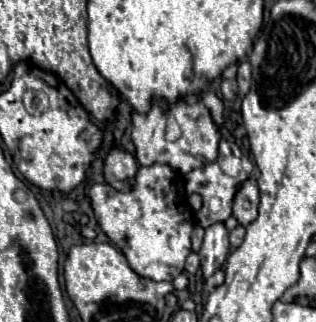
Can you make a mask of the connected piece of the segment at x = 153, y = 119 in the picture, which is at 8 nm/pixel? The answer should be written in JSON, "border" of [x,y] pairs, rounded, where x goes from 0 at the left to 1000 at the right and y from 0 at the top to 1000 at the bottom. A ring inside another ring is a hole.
{"border":[[[494,311],[481,323],[481,342],[468,354],[424,354],[418,360],[418,435],[430,447],[430,497],[443,516],[481,516],[481,509],[532,509],[544,528],[570,540],[595,540],[614,522],[639,522],[690,491],[690,441],[696,410],[684,385],[671,379],[671,360],[658,335],[639,317],[589,317],[563,311],[557,323],[525,323],[519,311]],[[525,360],[551,360],[557,379],[576,398],[576,422],[557,441],[532,441],[519,429],[525,398]]]}

